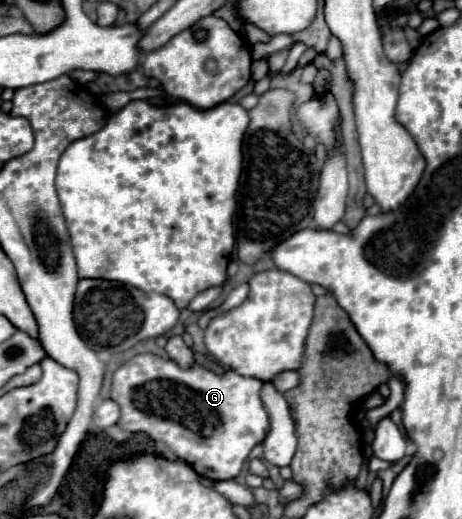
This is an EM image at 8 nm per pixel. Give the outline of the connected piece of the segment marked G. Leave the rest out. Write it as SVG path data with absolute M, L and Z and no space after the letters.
M135 355L113 375L111 399L123 403L119 427L129 433L147 433L165 443L179 459L211 481L235 479L249 455L269 431L267 411L259 399L263 381L227 371L223 377L193 365L181 369L159 355Z

